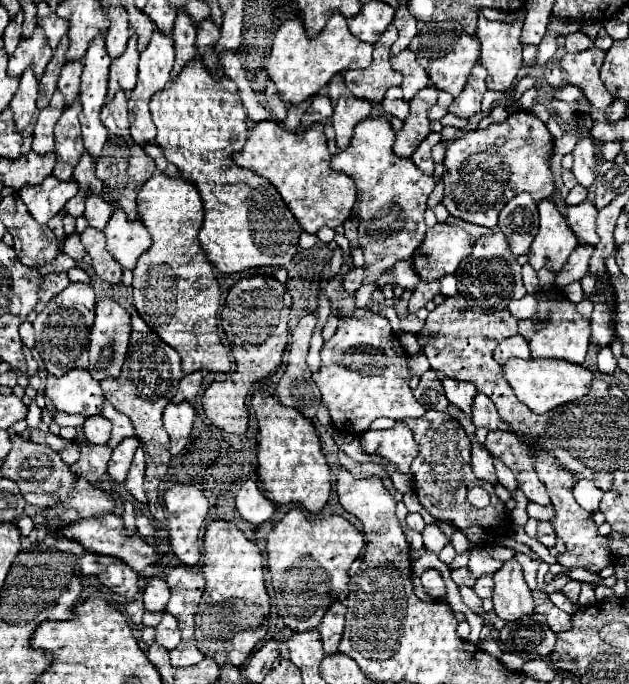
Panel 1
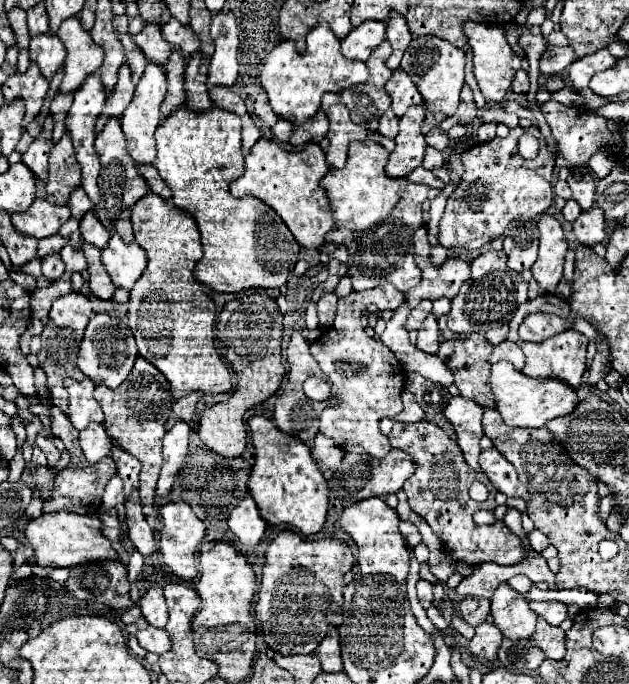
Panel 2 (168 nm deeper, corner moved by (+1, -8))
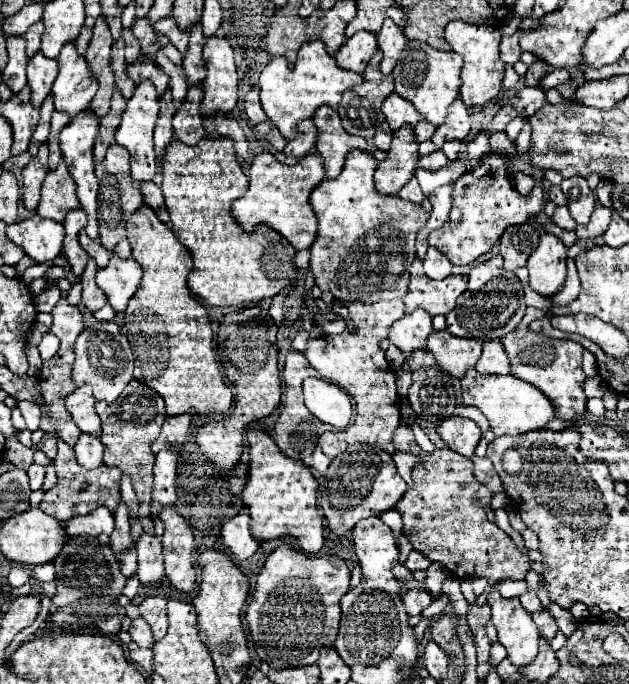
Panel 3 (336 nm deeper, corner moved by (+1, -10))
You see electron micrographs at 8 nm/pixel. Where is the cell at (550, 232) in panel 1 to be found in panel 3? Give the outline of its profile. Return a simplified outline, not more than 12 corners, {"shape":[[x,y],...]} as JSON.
{"shape":[[543,233],[527,261],[529,287],[545,297],[565,283],[567,247]]}

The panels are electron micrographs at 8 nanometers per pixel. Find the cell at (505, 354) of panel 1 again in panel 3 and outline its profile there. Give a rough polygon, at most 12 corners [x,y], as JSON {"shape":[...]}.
{"shape":[[501,341],[483,343],[479,375],[507,375]]}

